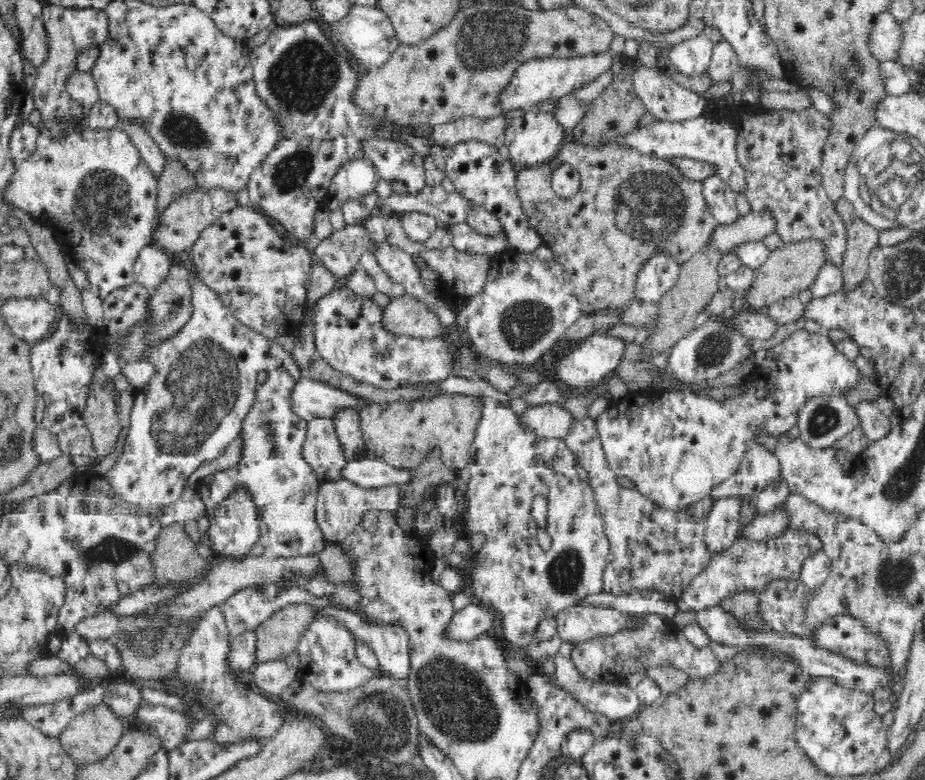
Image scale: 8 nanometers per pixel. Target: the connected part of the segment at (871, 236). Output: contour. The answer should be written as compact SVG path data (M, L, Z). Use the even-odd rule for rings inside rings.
M859 216L848 226L848 252L844 258L843 286L854 290L856 285L866 278L870 253L878 245L877 228L862 220Z

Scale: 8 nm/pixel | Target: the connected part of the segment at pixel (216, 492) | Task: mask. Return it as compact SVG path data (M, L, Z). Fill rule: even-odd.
M283 370L269 372L265 382L256 387L250 408L242 419L239 461L230 468L211 472L198 485L206 511L224 500L234 486L249 486L261 508L259 543L275 557L320 555L329 543L317 522L320 485L303 459L308 423L294 409L294 388L296 383Z

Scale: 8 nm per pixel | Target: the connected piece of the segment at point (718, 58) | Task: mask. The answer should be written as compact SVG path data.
M720 38L713 46L713 54L708 74L714 83L728 81L738 72L740 58L738 52L726 38Z

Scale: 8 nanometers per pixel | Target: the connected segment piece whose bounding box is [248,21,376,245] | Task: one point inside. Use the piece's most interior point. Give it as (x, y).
(298, 71)

